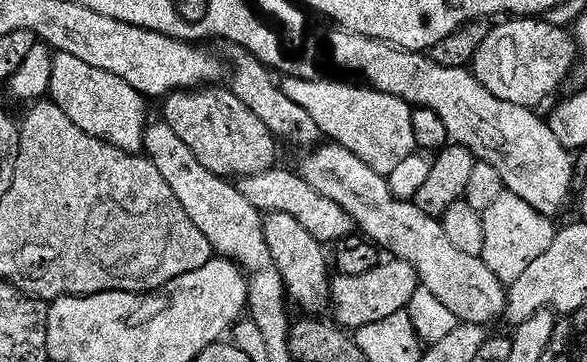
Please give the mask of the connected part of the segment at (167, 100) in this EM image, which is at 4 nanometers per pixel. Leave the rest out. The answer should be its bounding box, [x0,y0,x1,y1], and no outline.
[162,88,278,180]

